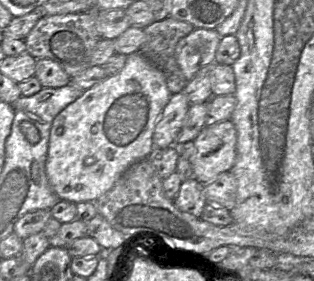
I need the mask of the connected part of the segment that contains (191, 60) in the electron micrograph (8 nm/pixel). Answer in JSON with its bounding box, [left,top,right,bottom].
[175,28,221,81]

